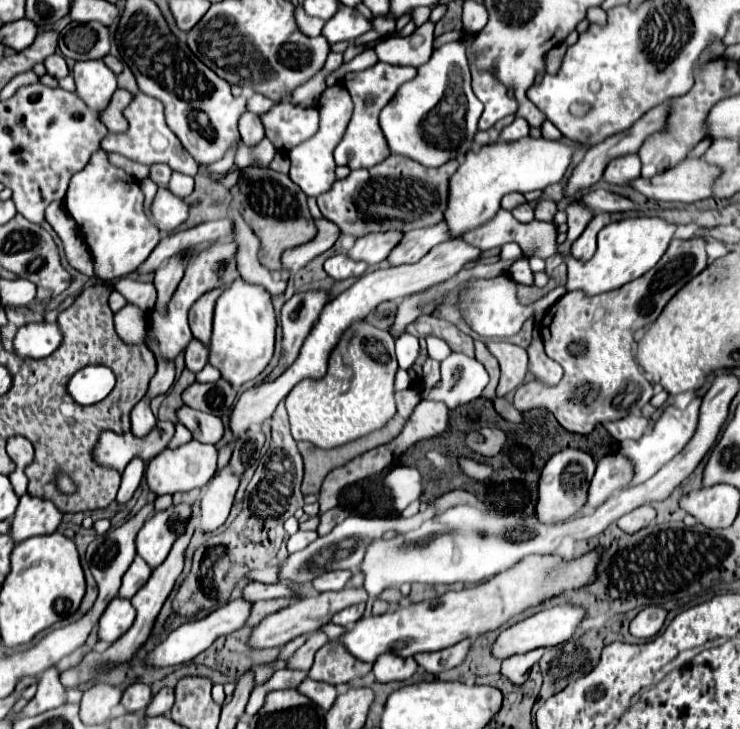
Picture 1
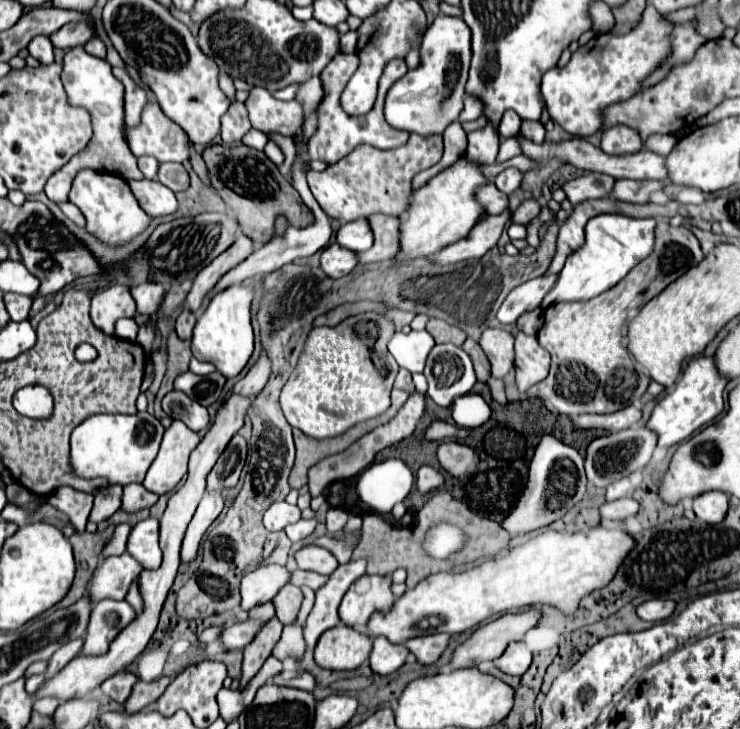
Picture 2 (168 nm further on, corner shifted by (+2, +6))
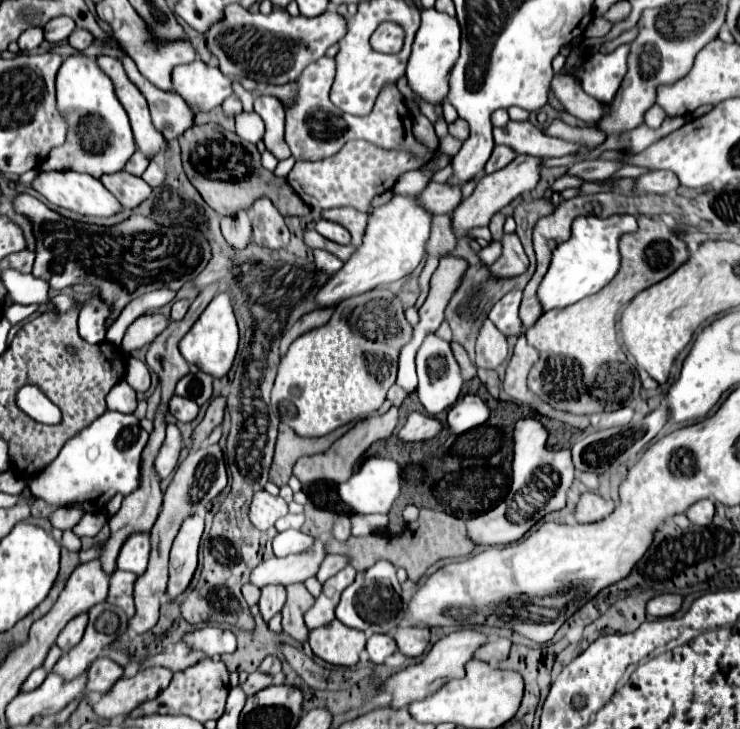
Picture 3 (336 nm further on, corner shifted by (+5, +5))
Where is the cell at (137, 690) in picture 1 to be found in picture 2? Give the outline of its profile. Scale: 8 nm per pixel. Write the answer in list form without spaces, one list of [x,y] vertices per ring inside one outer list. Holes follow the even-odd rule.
[[[119,672],[119,674],[107,678],[107,680],[101,684],[101,692],[103,692],[105,696],[109,696],[111,700],[123,704],[123,702],[127,702],[127,698],[131,696],[131,690],[133,690],[133,686],[135,686],[137,680],[139,680],[139,678],[137,678],[135,674],[131,674],[131,672]]]

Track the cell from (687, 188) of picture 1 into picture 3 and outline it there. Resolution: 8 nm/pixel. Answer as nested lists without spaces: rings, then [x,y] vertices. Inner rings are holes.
[[[508,121],[504,127],[494,127],[494,143],[508,145],[520,155],[536,157],[562,157],[584,149],[582,145],[550,137],[530,121]]]

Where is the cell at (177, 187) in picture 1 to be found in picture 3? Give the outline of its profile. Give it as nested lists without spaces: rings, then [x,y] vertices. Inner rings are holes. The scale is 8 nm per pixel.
[[[152,161],[152,163],[148,165],[148,169],[144,171],[144,175],[142,175],[142,179],[144,179],[146,183],[150,183],[150,187],[162,185],[162,183],[164,183],[164,177],[166,177],[166,173],[164,173],[164,169],[162,169],[156,161]]]

